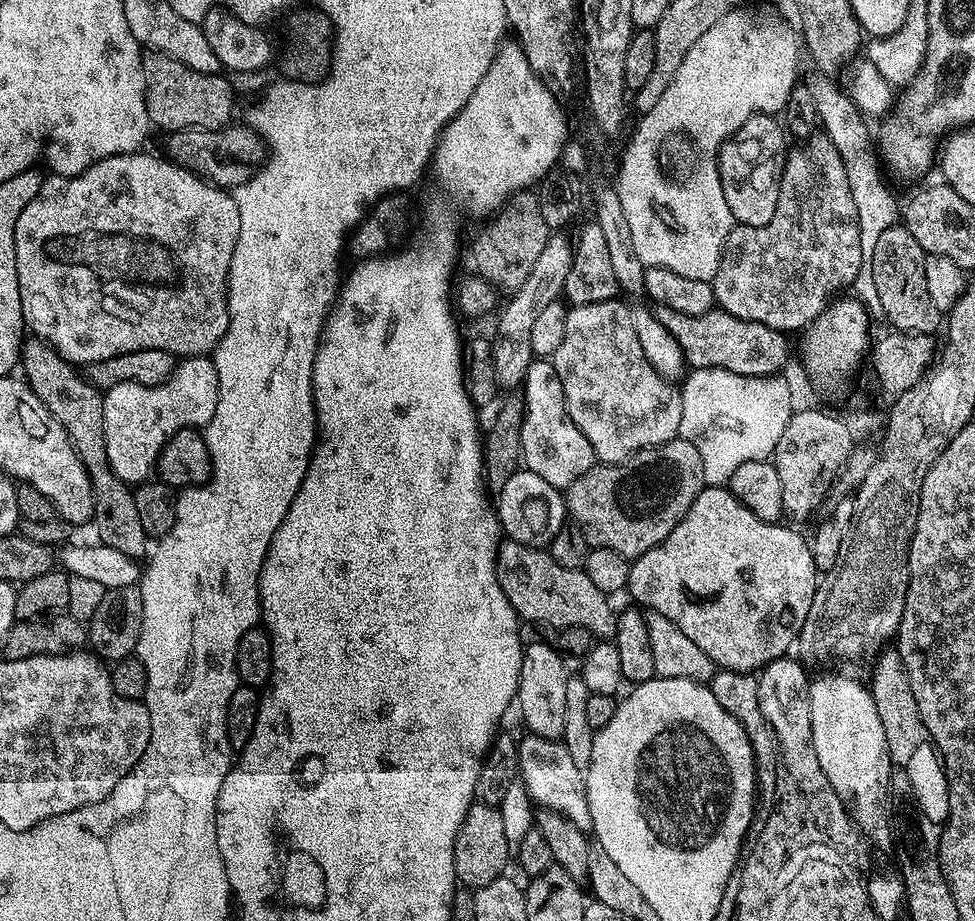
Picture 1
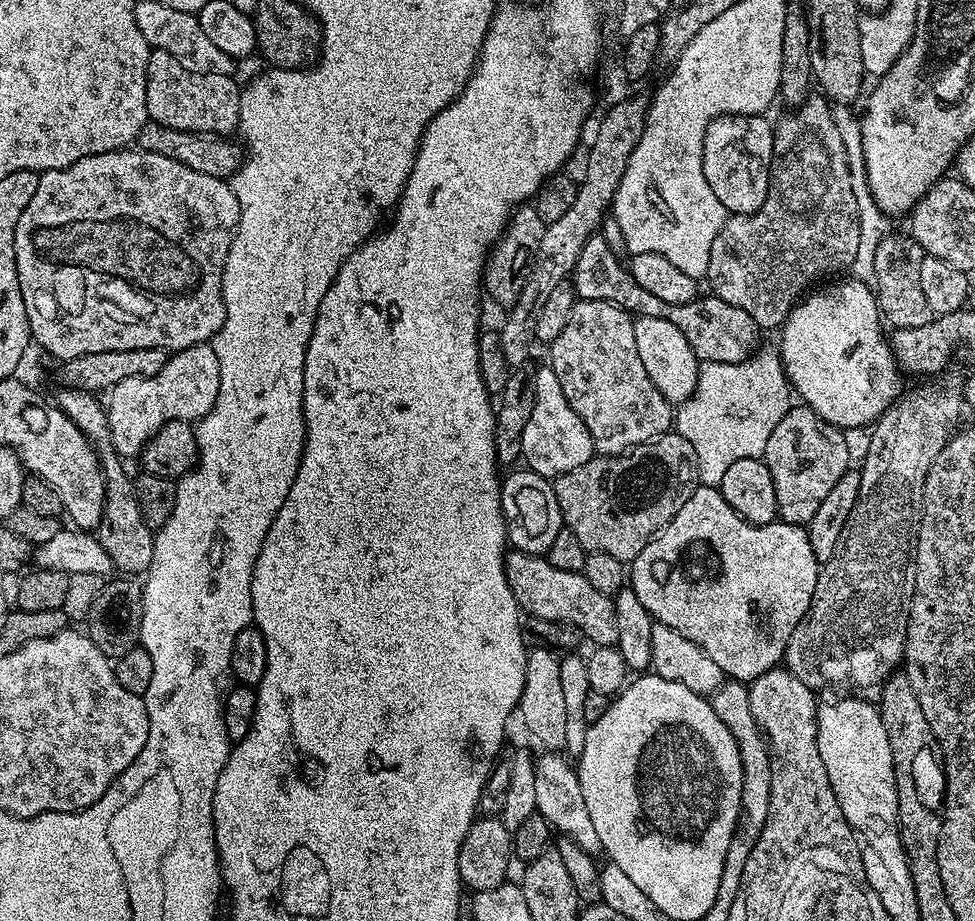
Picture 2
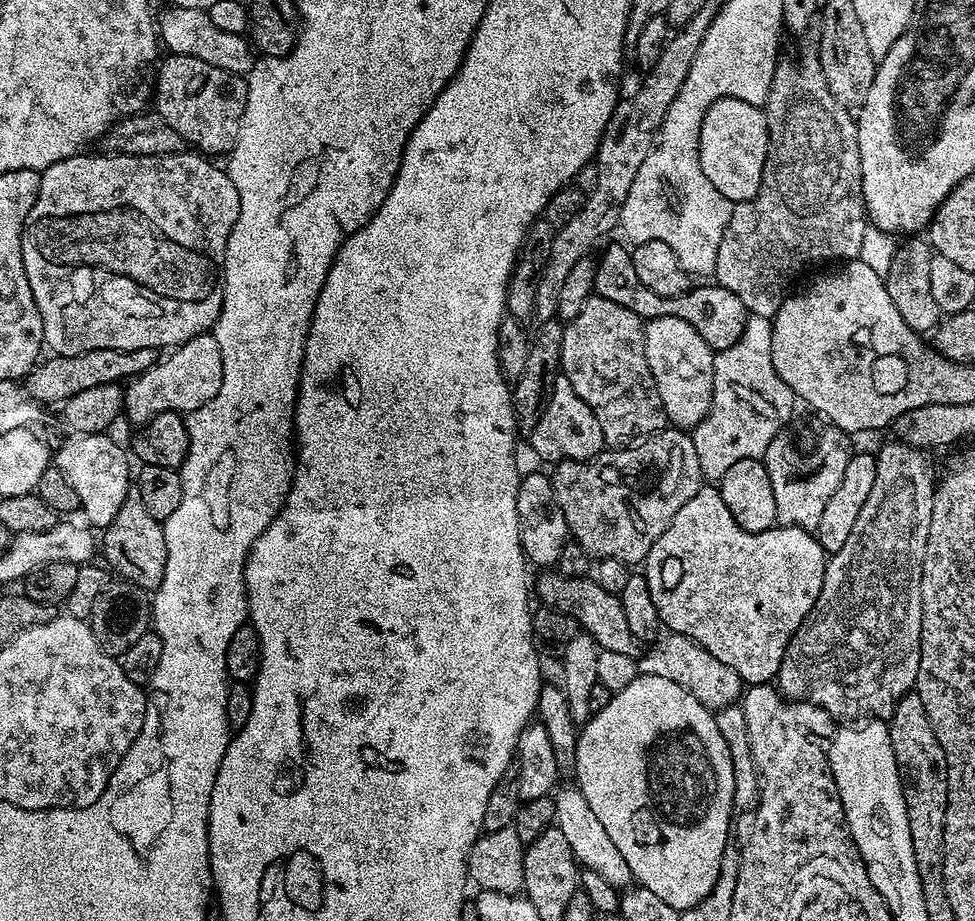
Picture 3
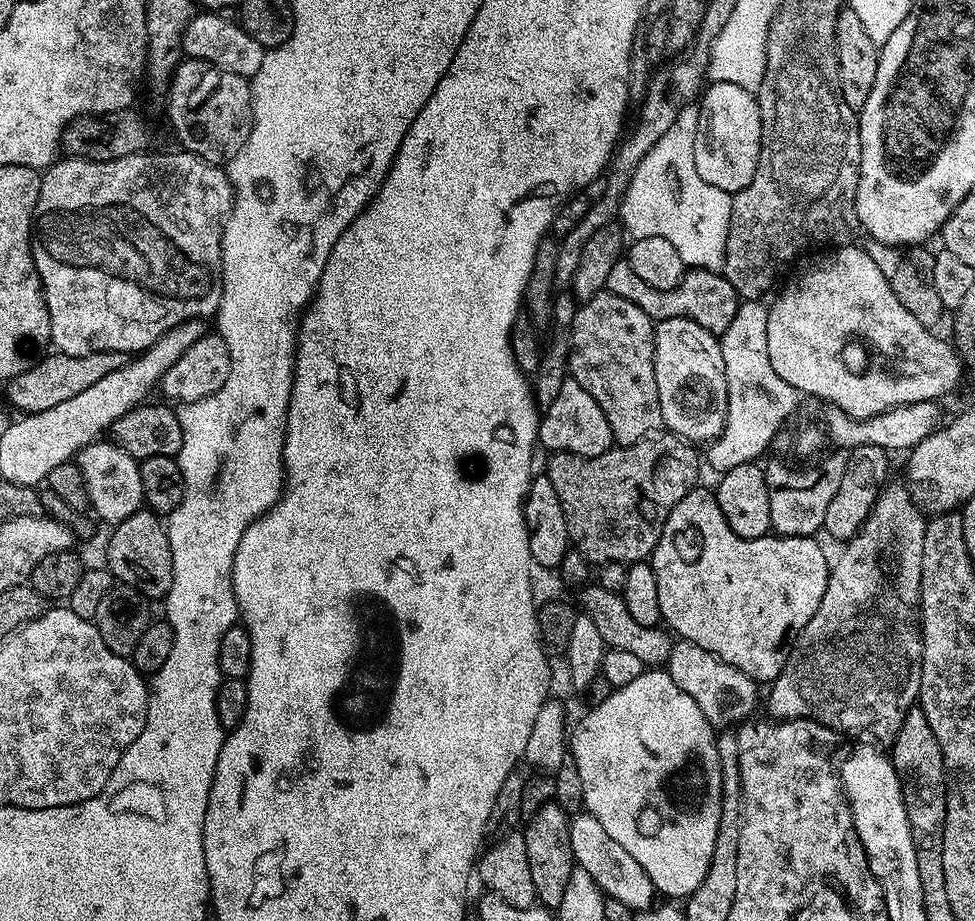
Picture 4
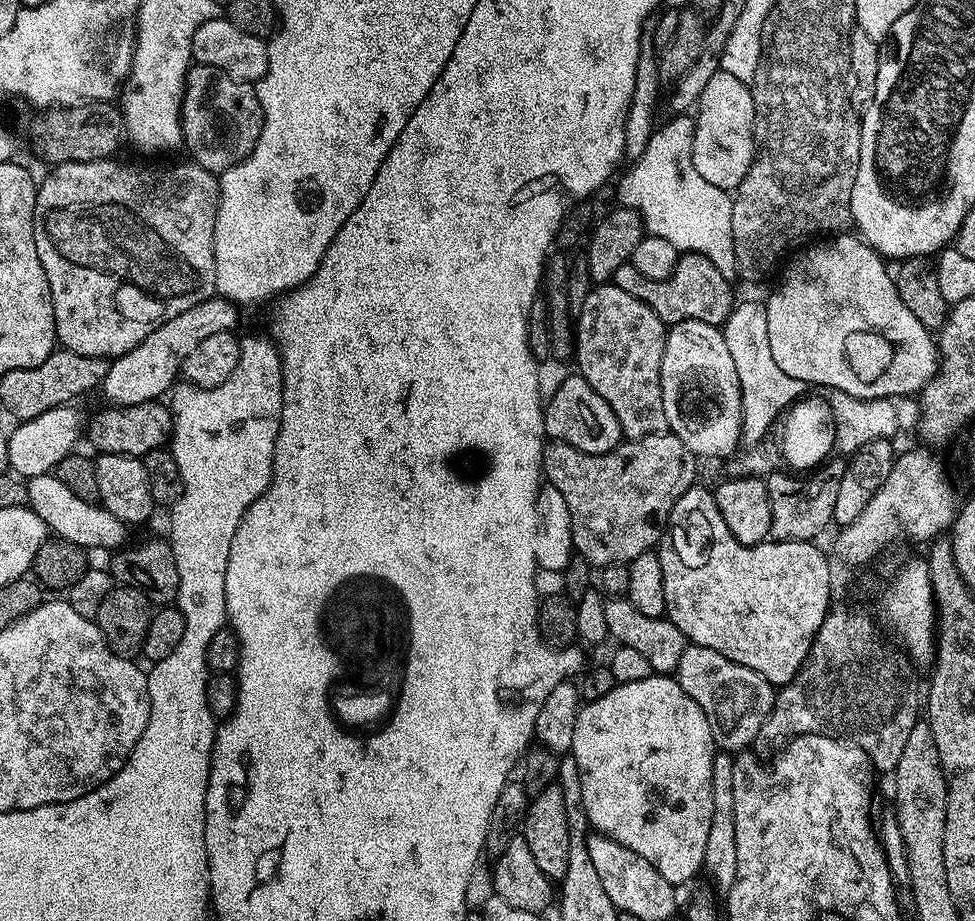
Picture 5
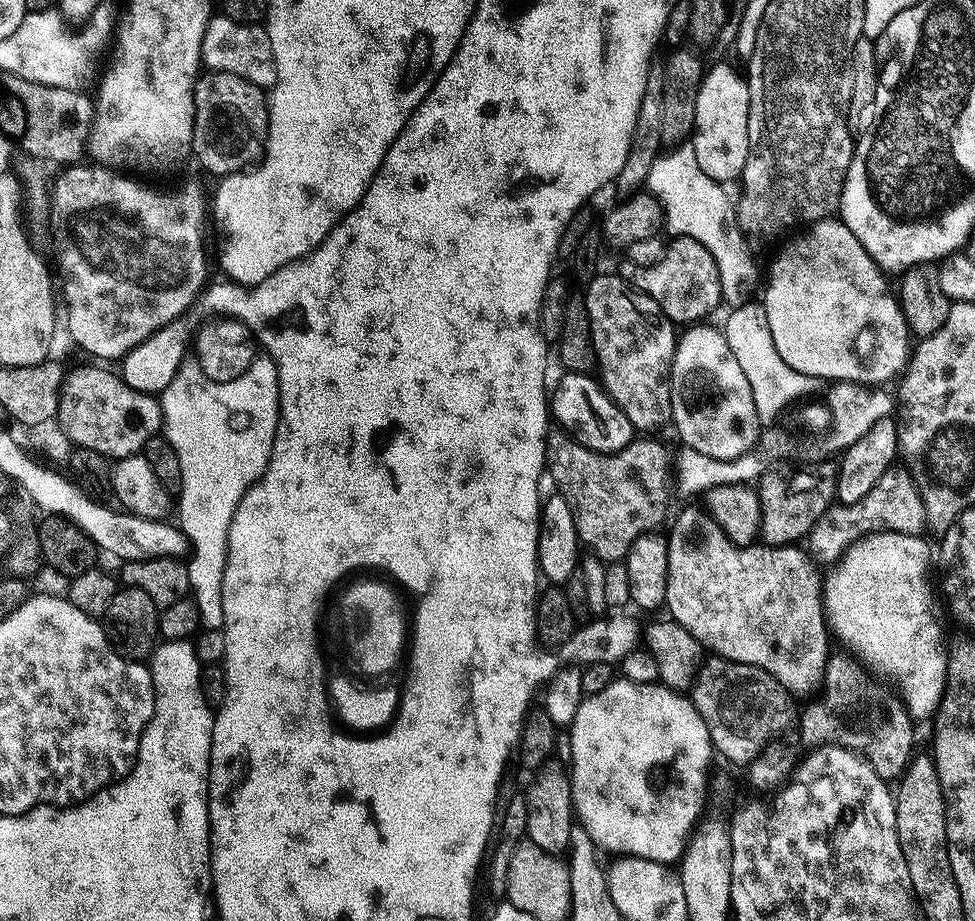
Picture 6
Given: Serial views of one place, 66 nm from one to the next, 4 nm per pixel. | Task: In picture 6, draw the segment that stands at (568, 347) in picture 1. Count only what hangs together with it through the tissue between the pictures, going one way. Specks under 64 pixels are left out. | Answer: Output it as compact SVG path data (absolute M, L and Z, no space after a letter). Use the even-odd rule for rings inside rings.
M597 274L583 289L582 303L592 336L599 383L630 418L633 429L660 428L672 419L670 370L678 339L677 325L646 294L630 286L618 274Z

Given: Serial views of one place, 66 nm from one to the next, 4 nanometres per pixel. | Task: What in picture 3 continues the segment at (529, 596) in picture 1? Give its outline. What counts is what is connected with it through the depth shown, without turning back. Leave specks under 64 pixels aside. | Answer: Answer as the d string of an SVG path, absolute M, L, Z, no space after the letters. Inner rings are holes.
M555 570L543 573L540 581L535 581L534 592L540 595L539 603L549 608L557 608L559 612L570 614L576 619L577 625L588 635L594 638L596 645L601 650L614 650L618 654L630 654L636 656L641 641L630 634L630 626L626 623L626 614L622 614L620 597L610 594L610 590L602 590L593 580L587 578L570 578L561 576Z

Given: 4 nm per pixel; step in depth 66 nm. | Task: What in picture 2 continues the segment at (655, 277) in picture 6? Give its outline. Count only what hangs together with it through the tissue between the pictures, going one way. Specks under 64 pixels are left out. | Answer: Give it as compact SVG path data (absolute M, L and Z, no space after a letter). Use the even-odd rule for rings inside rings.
M591 236L586 246L582 246L582 254L578 254L576 269L570 277L576 299L610 302L633 317L666 318L666 322L674 322L674 326L678 326L678 330L686 334L696 359L701 362L742 362L757 351L758 329L754 318L750 318L746 310L738 310L738 306L730 306L730 302L722 302L722 298L711 294L697 295L695 300L685 304L662 302L662 298L654 298L654 294L642 290L642 286L634 282L631 271L626 267L625 261L624 264L622 261L624 260L607 244L604 236Z

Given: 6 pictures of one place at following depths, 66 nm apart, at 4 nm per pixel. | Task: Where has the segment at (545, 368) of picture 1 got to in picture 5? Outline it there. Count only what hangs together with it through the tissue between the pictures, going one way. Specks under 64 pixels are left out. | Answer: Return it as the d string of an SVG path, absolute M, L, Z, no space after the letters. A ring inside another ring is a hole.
M578 374L568 376L544 404L544 434L549 441L569 444L586 454L606 454L622 443L622 433L614 410L606 406L606 398Z

